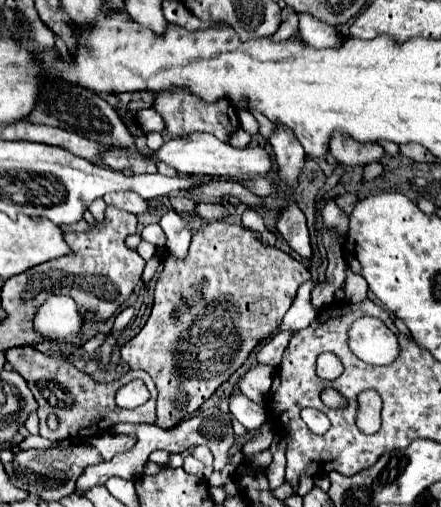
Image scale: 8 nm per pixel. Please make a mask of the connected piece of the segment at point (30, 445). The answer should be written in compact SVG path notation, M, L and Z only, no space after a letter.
M29 435L28 437L24 438L20 443L19 447L22 450L28 449L41 449L45 450L46 448L54 447L52 441L41 437L40 435Z

